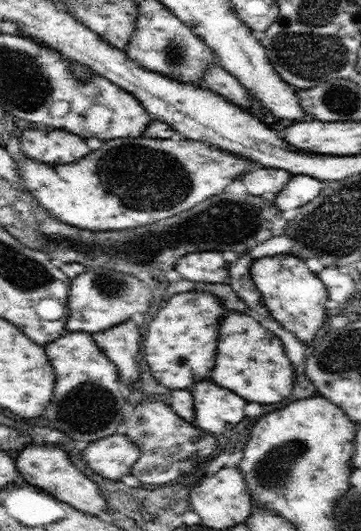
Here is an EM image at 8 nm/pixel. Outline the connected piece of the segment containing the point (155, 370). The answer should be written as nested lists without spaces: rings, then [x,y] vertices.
[[[183,292],[171,296],[167,306],[157,312],[145,334],[145,360],[151,374],[171,391],[193,388],[195,382],[207,380],[215,366],[215,350],[219,338],[219,322],[223,318],[223,302],[211,292]]]

